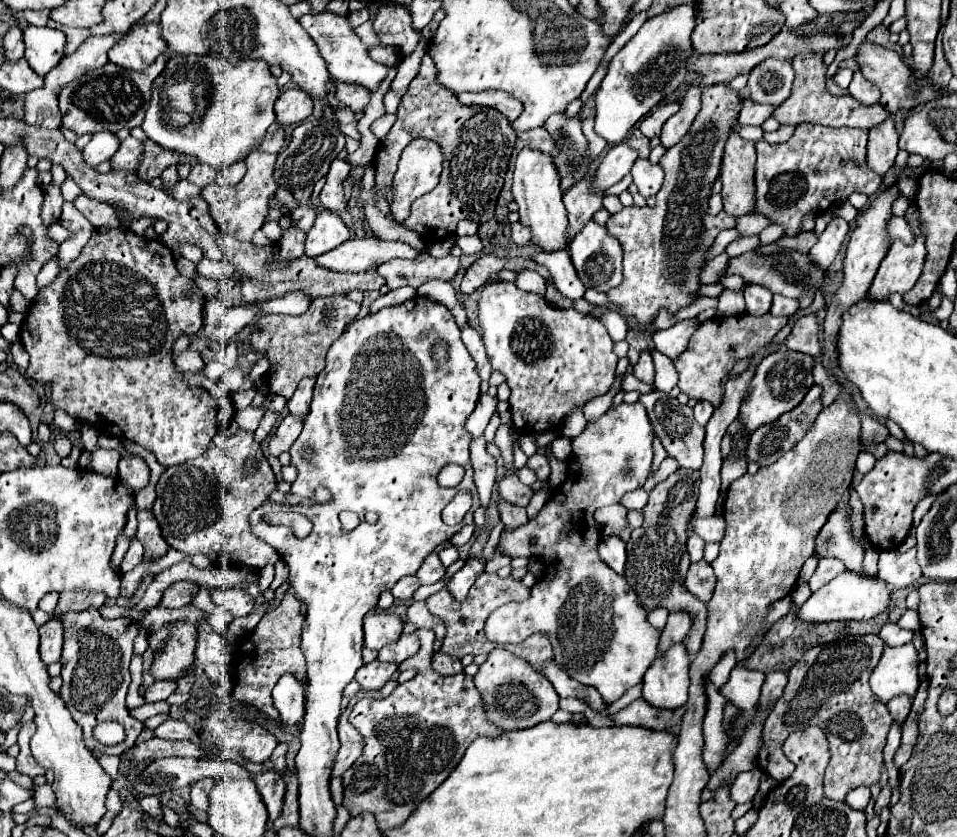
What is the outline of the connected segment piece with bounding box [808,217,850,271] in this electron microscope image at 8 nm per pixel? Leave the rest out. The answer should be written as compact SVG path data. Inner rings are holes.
M834 217L828 227L824 229L824 233L818 237L818 243L810 249L810 261L814 265L818 265L820 269L828 269L836 257L836 253L840 251L840 245L844 241L844 237L848 235L848 223L840 217Z

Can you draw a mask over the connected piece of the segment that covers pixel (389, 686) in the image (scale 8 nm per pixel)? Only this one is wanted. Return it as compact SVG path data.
M390 679L382 689L378 689L378 691L364 691L364 689L360 689L358 693L356 693L356 697L358 699L362 699L362 697L374 697L374 699L384 699L384 697L388 697L392 691L394 691L394 687L396 687L396 681L394 679Z

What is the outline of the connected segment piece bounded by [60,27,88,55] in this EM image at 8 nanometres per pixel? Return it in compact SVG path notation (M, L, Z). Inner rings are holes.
M60 27L66 33L66 55L74 53L82 41L88 39L88 29L74 29L74 27Z

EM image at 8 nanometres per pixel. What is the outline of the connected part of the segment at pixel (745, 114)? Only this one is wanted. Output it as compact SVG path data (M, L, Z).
M744 99L738 123L740 125L762 125L768 117L772 117L772 111L774 107L770 105L760 105L760 103L754 103L752 99Z

